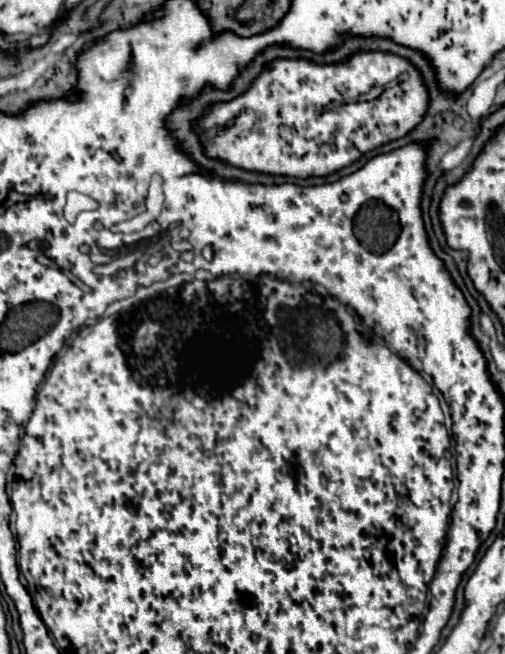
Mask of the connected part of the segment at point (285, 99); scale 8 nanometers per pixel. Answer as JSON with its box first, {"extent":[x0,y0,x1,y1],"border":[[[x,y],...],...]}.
{"extent":[197,52,429,178],"border":[[[361,52],[361,54],[351,56],[347,62],[333,64],[333,66],[315,64],[315,62],[309,62],[309,60],[285,60],[285,58],[281,58],[281,60],[275,60],[271,64],[271,70],[265,70],[243,96],[239,96],[239,98],[235,98],[231,102],[213,104],[207,110],[207,116],[197,122],[197,126],[203,130],[203,136],[207,136],[207,156],[211,156],[211,158],[219,158],[219,160],[223,160],[223,162],[227,162],[231,166],[239,166],[239,168],[245,168],[245,170],[307,178],[307,176],[331,174],[331,172],[335,172],[339,168],[345,168],[345,166],[353,164],[365,152],[369,152],[369,150],[373,150],[373,148],[377,148],[381,144],[387,144],[387,142],[391,142],[395,138],[405,136],[407,132],[411,132],[421,122],[423,114],[427,112],[427,104],[429,104],[427,90],[425,90],[425,84],[421,80],[419,72],[405,58],[399,58],[395,54],[383,54],[383,52],[367,54],[367,52]]]}

